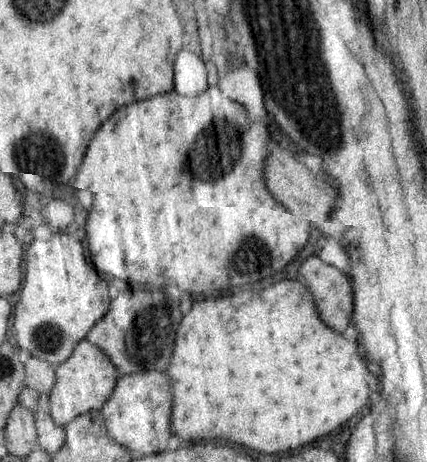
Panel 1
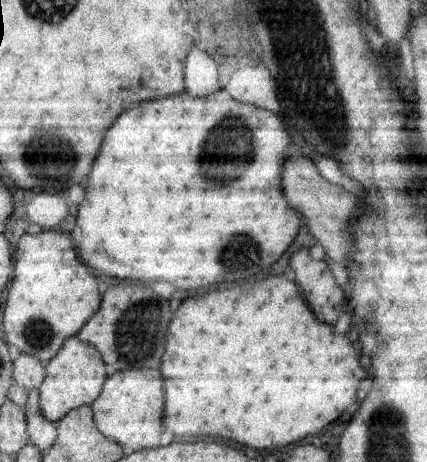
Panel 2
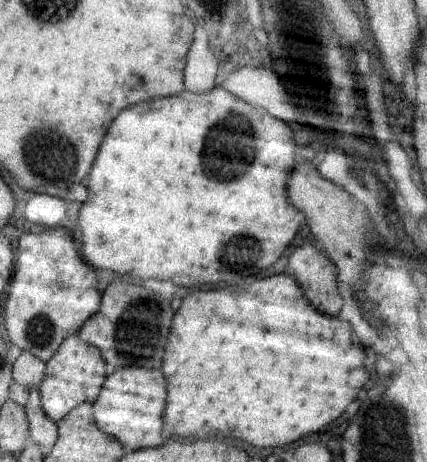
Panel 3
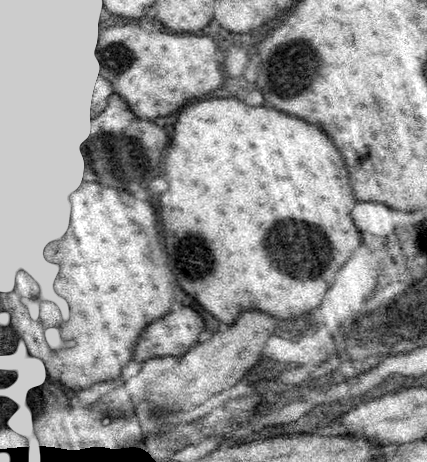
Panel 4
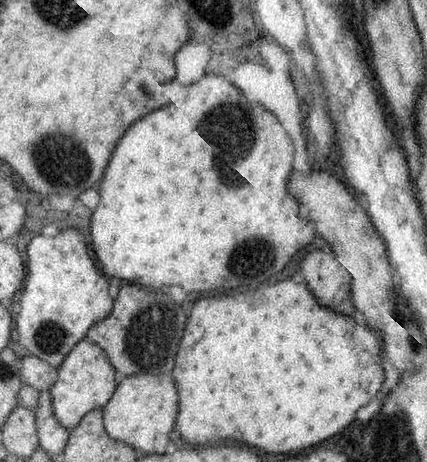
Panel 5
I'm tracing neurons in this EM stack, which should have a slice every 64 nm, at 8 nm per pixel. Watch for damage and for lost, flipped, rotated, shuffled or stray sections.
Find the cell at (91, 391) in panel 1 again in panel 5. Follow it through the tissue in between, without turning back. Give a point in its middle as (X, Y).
(86, 380)

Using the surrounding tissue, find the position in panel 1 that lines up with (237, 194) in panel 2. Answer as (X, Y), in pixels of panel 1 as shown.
(226, 192)

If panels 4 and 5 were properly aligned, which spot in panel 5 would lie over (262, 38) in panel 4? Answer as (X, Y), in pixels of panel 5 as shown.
(29, 192)

